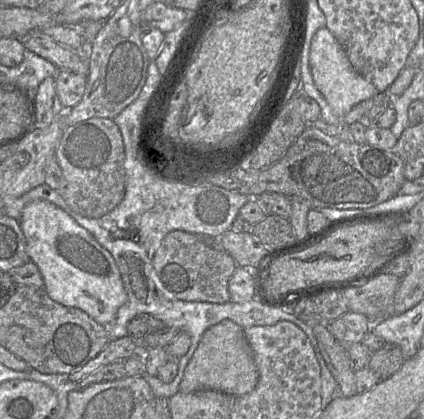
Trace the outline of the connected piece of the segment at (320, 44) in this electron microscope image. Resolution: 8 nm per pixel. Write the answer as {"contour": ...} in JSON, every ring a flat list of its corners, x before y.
{"contour":[[326,26,320,28,313,36,308,62,315,86,333,113,340,118,343,118,356,104,373,98,378,93,376,87,355,70,343,46]]}

